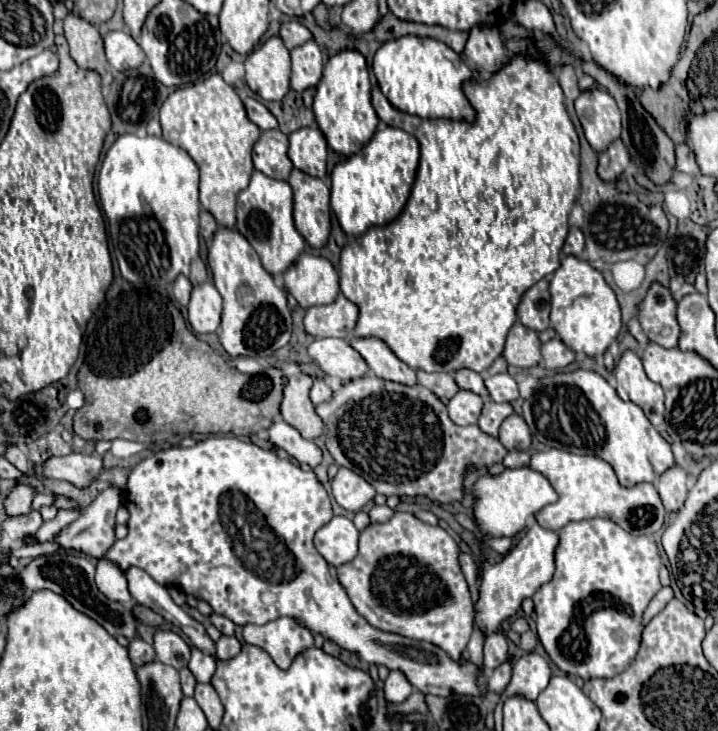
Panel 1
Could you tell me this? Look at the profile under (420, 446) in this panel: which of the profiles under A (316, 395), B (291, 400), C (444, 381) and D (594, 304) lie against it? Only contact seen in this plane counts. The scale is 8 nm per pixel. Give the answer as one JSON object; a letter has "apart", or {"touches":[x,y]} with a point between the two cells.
{"A":{"touches":[328,399]},"B":{"touches":[320,418]},"C":{"touches":[428,389]},"D":"apart"}

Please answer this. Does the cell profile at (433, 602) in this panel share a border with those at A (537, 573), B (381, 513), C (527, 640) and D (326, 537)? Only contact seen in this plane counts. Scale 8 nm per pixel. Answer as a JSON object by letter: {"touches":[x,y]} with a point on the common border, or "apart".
{"A":{"touches":[474,613]},"B":{"touches":[382,521]},"C":"apart","D":{"touches":[355,554]}}

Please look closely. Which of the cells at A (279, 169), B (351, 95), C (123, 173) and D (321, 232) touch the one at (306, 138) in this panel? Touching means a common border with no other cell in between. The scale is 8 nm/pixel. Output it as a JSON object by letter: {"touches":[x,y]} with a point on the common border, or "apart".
{"A":{"touches":[287,152]},"B":{"touches":[323,137]},"C":"apart","D":{"touches":[309,175]}}

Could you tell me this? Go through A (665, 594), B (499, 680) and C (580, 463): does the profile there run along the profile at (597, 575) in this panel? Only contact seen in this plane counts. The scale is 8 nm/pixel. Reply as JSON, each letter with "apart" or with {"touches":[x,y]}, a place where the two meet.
{"A":{"touches":[647,606]},"B":"apart","C":{"touches":[611,521]}}

